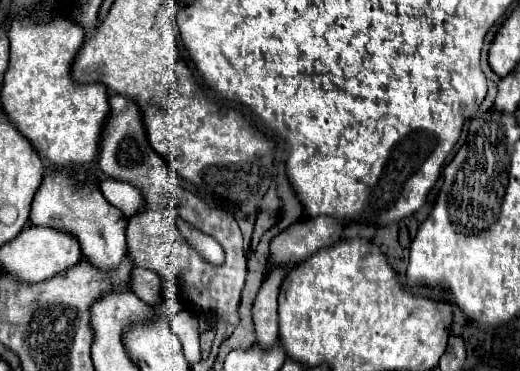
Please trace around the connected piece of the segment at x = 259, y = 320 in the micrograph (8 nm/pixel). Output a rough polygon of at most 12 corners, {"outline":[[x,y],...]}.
{"outline":[[270,272],[254,308],[256,342],[278,342],[278,290],[286,272]]}

